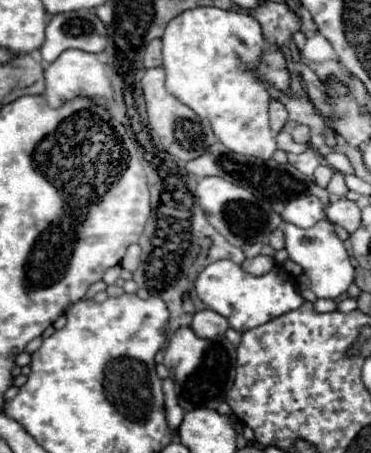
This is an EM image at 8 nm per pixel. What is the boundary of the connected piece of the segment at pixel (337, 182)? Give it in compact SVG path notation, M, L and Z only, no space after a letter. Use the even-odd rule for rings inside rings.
M335 171L335 175L333 175L333 179L331 179L331 183L327 185L327 191L331 193L331 197L345 197L347 195L347 185L345 185L345 181L343 181L343 173L339 173L339 171Z

